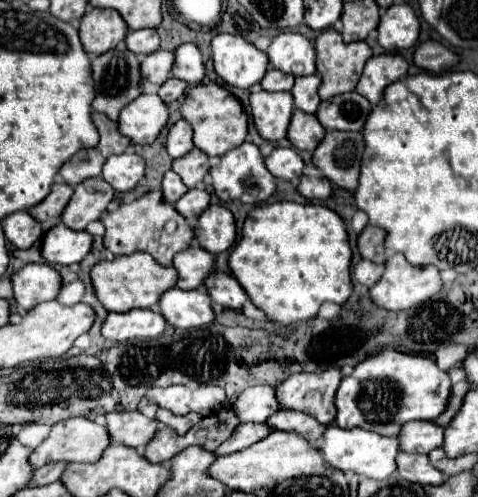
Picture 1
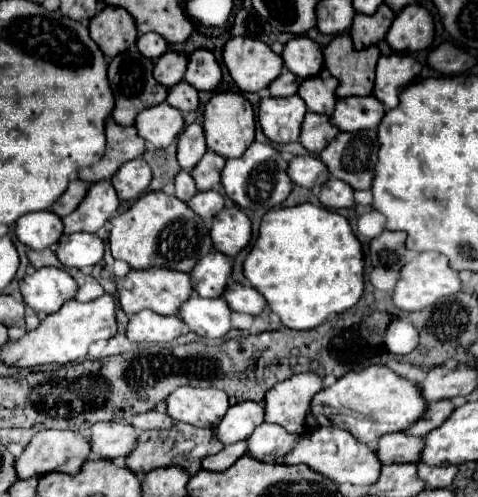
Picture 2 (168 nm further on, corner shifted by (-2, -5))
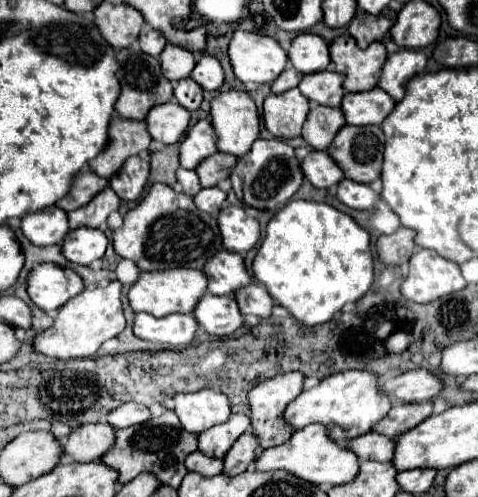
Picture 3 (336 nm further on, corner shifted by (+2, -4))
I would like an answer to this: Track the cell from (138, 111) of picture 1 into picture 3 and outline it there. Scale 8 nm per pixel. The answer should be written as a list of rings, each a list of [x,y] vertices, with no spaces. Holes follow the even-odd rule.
[[[169,101],[169,103],[155,105],[147,113],[145,123],[151,139],[161,143],[177,143],[185,135],[189,127],[189,119],[191,115],[187,109],[183,109],[175,101]]]

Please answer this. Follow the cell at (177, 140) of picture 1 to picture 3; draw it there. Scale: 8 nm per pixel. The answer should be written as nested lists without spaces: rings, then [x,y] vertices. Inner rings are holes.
[[[209,119],[197,121],[181,141],[179,161],[183,169],[195,169],[205,157],[213,155],[215,149],[215,131],[211,129]]]

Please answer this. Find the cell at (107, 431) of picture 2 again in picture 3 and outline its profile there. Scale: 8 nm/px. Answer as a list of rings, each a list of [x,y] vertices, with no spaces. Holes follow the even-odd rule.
[[[87,423],[79,429],[75,429],[71,435],[69,435],[69,441],[65,443],[65,455],[71,455],[75,461],[99,461],[107,449],[111,449],[115,445],[115,429],[109,425],[109,423]]]

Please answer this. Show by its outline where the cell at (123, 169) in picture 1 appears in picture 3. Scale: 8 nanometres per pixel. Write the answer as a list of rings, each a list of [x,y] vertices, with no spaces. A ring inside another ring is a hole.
[[[131,157],[123,167],[111,177],[111,189],[123,201],[135,201],[141,197],[143,187],[149,177],[149,163],[141,157]]]

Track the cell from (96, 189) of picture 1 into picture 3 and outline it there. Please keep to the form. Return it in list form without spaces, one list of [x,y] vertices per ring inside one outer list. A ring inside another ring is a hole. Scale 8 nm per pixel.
[[[105,187],[103,191],[99,191],[87,205],[83,205],[77,211],[69,213],[69,227],[77,229],[77,227],[99,227],[107,221],[107,217],[117,211],[121,199],[115,195],[115,191],[111,187]]]

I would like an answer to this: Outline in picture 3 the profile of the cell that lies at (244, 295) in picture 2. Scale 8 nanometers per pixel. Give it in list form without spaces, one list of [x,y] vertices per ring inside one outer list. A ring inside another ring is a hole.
[[[251,283],[243,289],[239,289],[235,293],[235,301],[239,305],[239,311],[243,315],[257,315],[261,319],[271,315],[271,307],[273,307],[273,299],[267,293],[267,289],[259,283]]]

